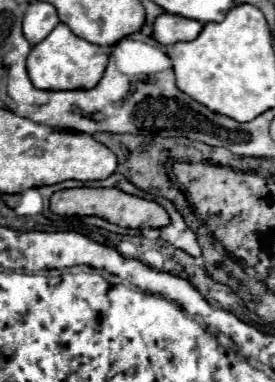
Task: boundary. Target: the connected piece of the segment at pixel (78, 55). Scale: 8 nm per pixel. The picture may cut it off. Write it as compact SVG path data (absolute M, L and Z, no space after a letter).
M58 24L28 56L28 76L40 90L90 90L94 88L108 64L108 54L84 38L70 32L66 24Z

